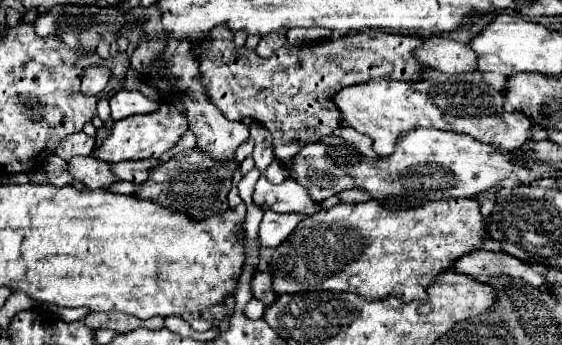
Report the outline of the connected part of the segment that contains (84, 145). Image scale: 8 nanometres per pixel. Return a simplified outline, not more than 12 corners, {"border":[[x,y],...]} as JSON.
{"border":[[77,132],[59,144],[55,154],[69,162],[91,156],[95,140]]}

